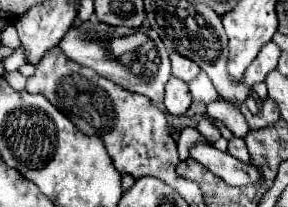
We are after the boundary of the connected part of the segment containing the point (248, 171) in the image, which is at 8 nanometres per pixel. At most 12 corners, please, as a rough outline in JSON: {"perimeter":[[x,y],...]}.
{"perimeter":[[199,143],[193,159],[229,185],[261,185],[259,167]]}

